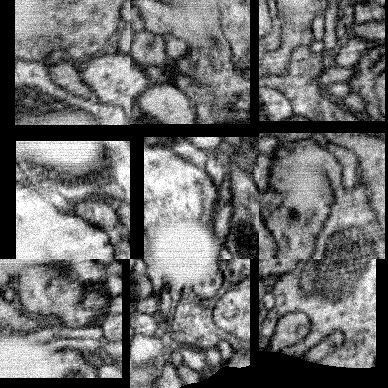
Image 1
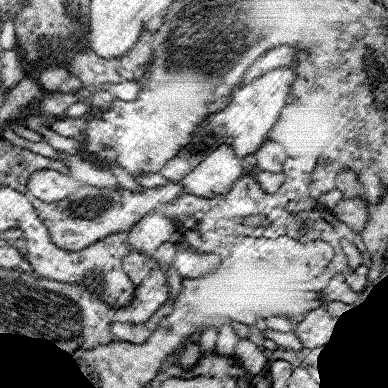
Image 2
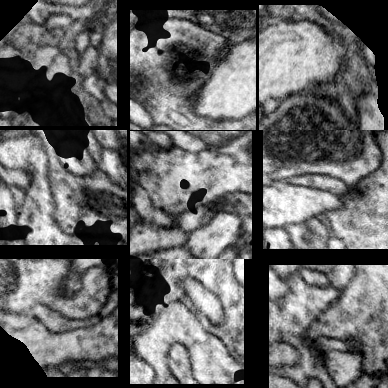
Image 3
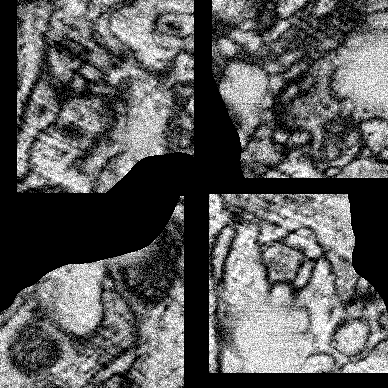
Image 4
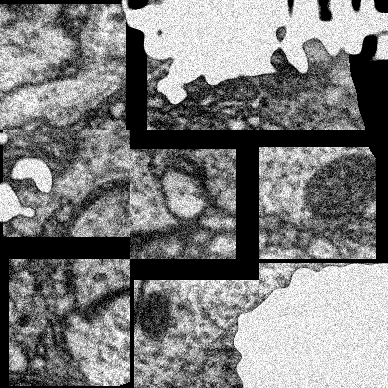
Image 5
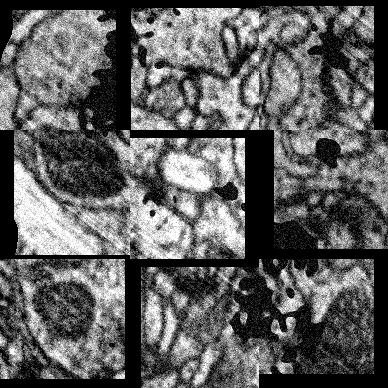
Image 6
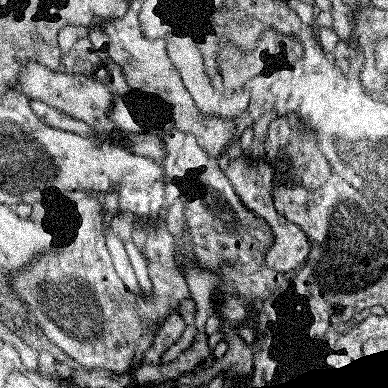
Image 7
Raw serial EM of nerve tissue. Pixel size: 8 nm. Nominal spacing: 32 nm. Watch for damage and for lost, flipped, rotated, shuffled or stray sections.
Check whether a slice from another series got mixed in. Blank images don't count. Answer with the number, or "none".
5

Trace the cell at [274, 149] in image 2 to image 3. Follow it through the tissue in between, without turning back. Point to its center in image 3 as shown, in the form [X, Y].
[276, 241]

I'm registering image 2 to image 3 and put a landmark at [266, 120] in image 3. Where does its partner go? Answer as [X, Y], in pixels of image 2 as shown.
[161, 33]

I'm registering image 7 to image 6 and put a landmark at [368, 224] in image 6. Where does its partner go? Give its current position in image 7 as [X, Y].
[302, 136]

